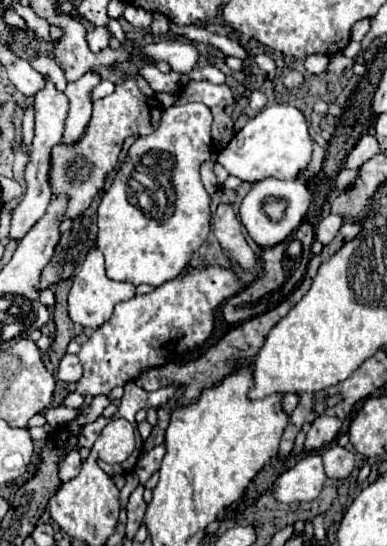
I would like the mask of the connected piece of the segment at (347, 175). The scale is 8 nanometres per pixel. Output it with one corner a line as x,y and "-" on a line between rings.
348,168
340,170
340,174
338,174
338,176
336,176
336,180
334,180
336,190
340,190
340,192
348,190
348,188
352,186
352,182
356,180
356,176
358,176
358,172
356,172
356,170
348,170

